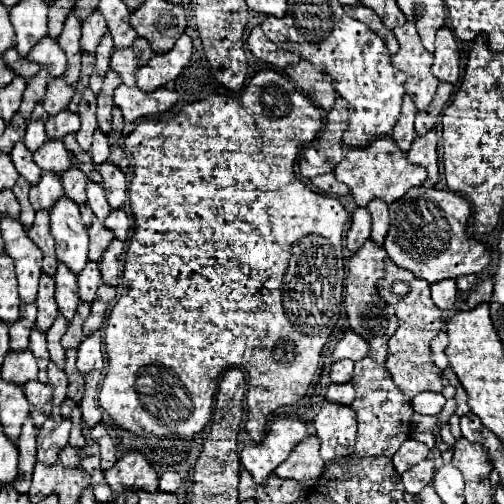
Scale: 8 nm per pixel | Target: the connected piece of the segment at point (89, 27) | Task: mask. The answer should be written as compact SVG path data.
M93 12L85 22L83 22L83 38L81 38L81 50L83 52L95 52L99 40L107 32L105 28L105 18L101 12Z

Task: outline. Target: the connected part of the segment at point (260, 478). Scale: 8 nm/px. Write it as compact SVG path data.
M279 418L275 420L265 438L259 444L245 446L239 454L245 470L251 472L253 480L263 484L267 476L289 456L289 452L309 436L309 424L301 418Z

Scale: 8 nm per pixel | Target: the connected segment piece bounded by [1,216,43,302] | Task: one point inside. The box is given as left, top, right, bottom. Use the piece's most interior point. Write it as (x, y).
(27, 257)

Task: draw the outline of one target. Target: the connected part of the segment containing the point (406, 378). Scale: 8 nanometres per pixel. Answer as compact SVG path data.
M385 260L385 276L377 282L377 292L385 304L389 304L397 318L399 328L389 338L389 356L385 360L385 370L391 374L395 386L403 392L403 396L417 396L419 392L443 390L443 372L435 366L429 350L429 342L441 330L441 310L433 304L429 296L429 284L425 280L417 280L411 272L405 272L393 264L393 260Z

